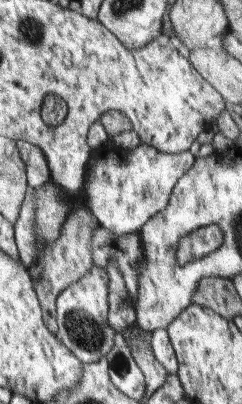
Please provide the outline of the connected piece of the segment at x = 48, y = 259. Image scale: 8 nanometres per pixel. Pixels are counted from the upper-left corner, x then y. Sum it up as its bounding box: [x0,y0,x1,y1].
[28,208,99,334]

